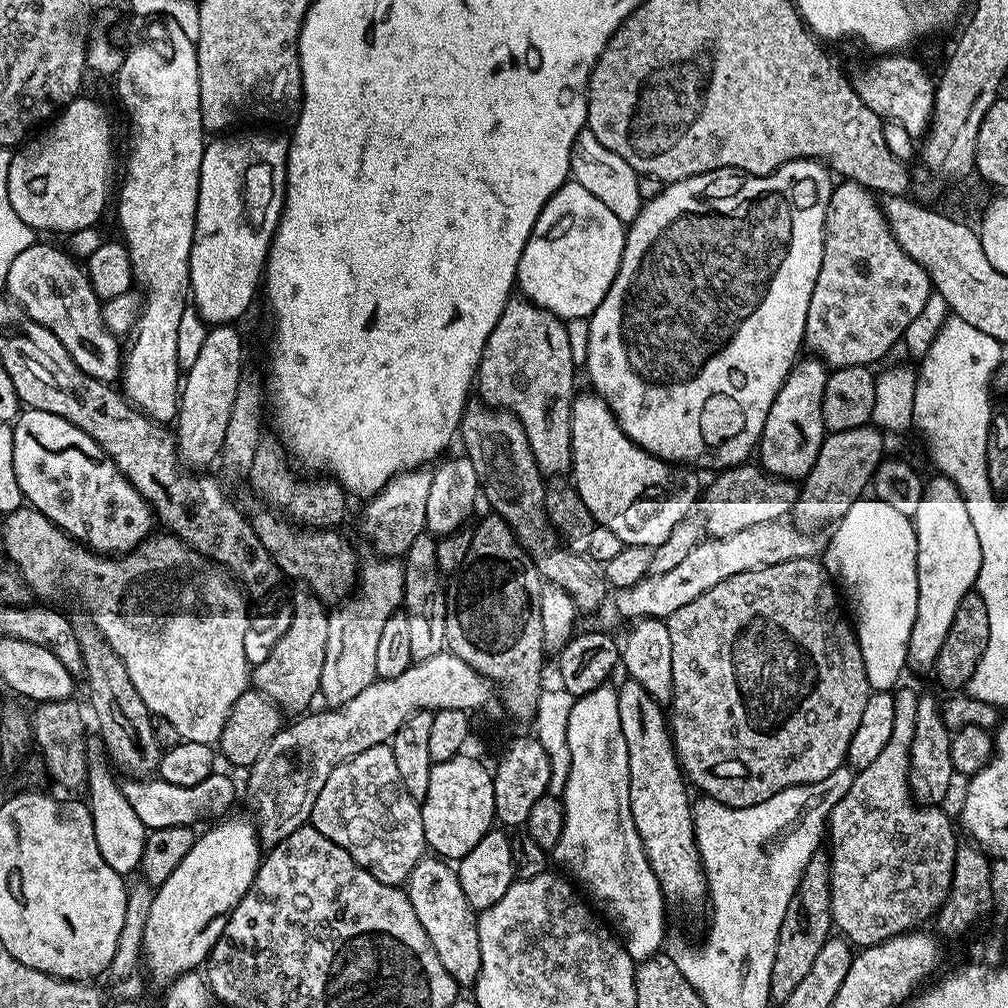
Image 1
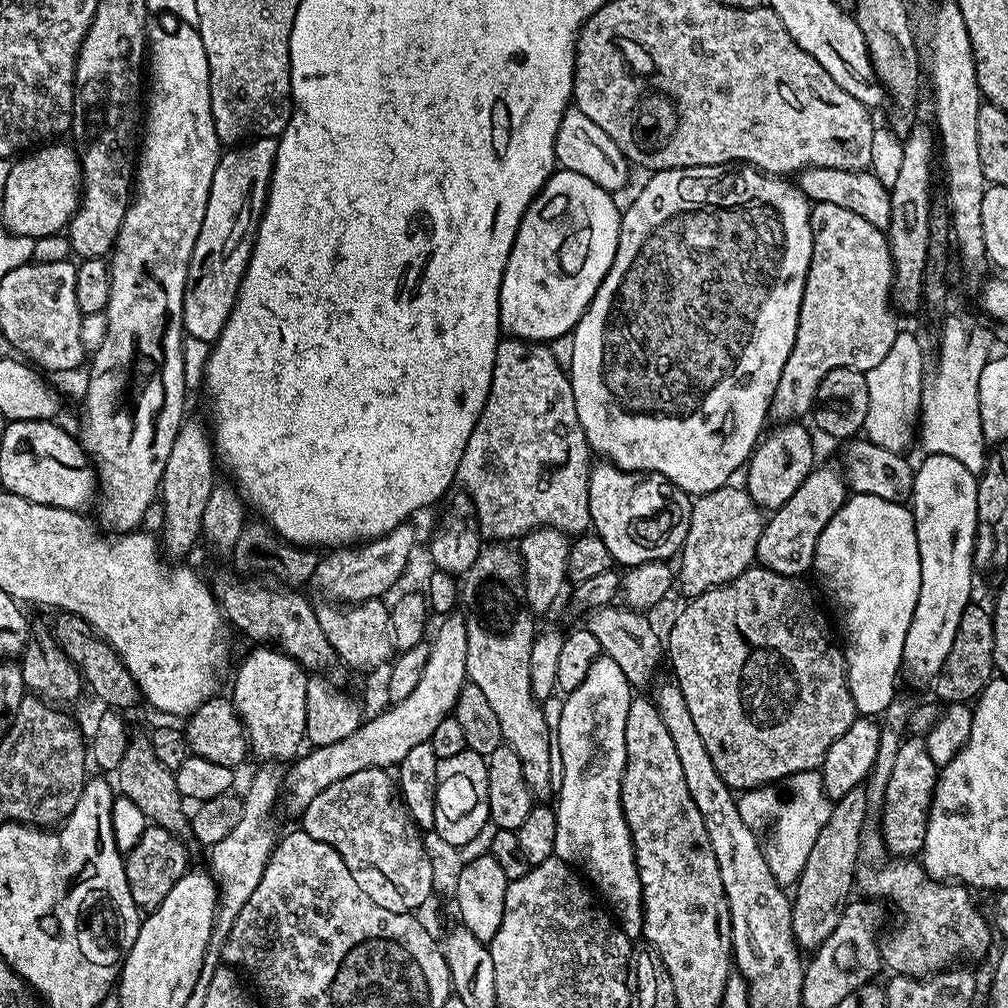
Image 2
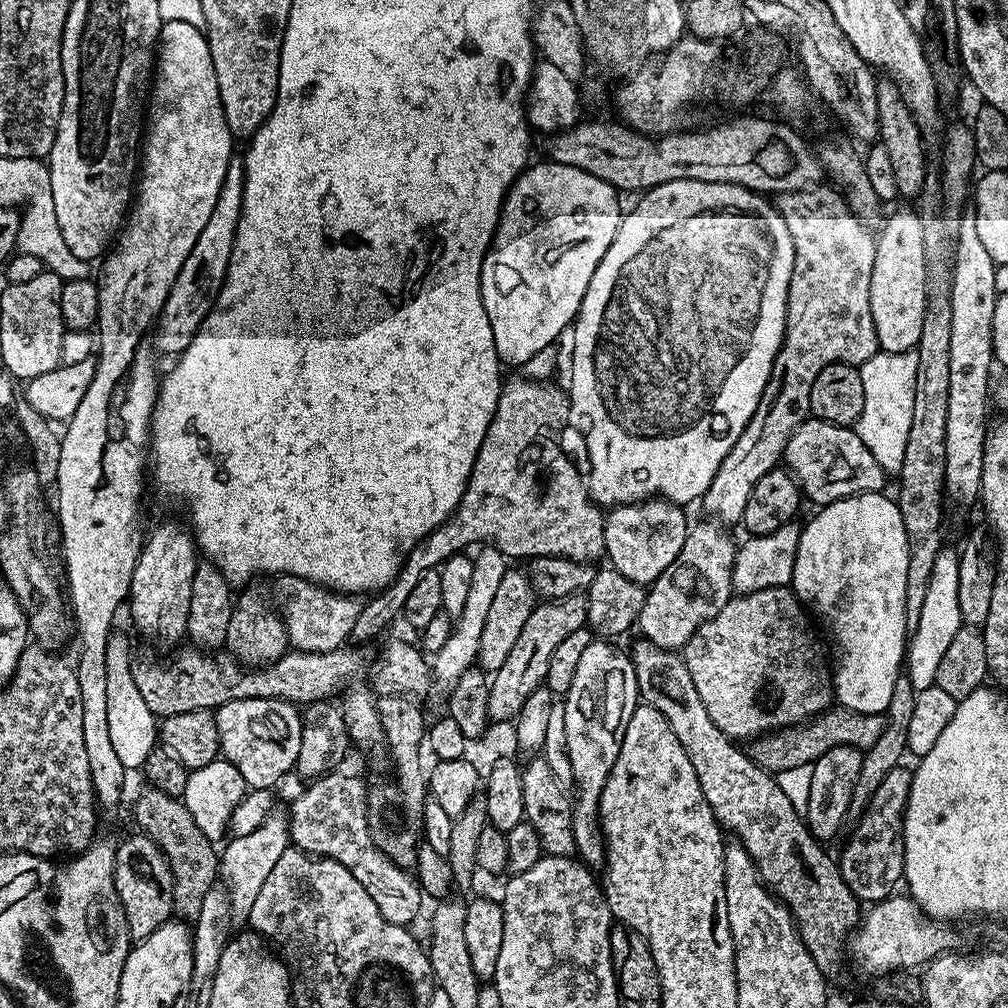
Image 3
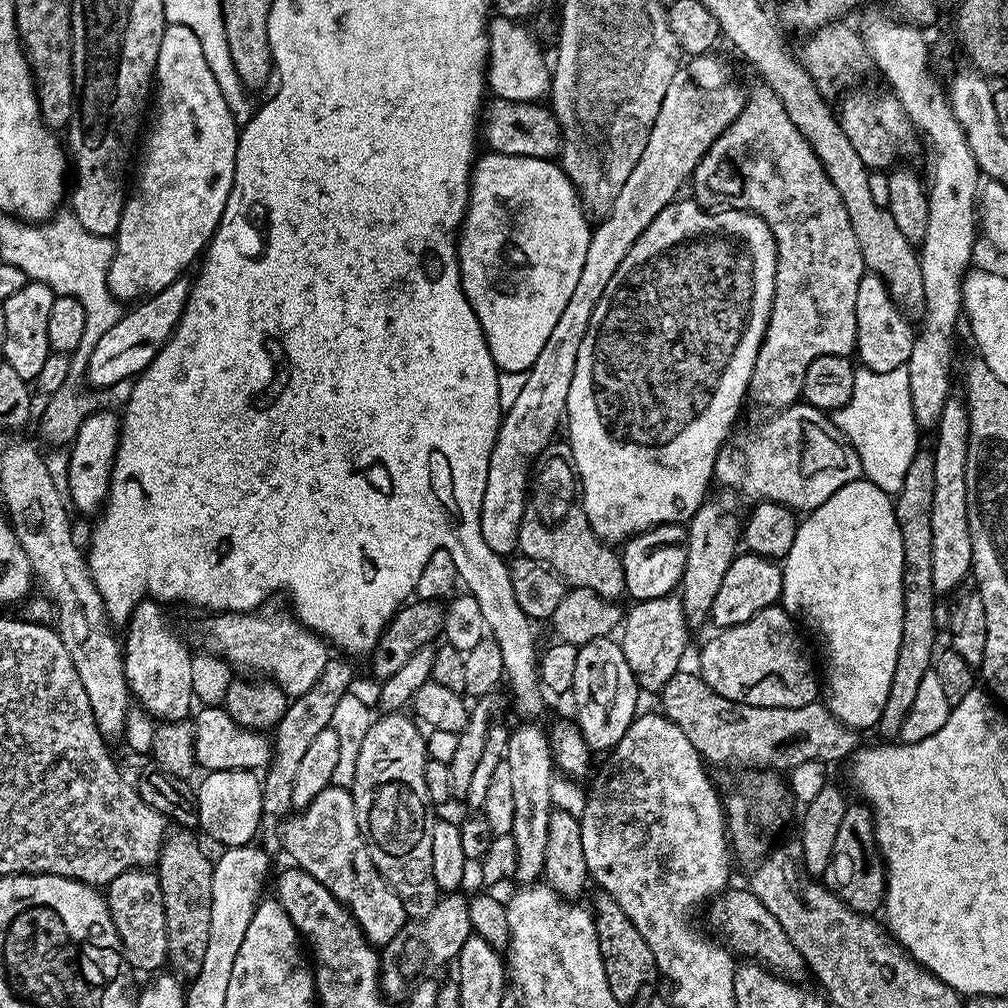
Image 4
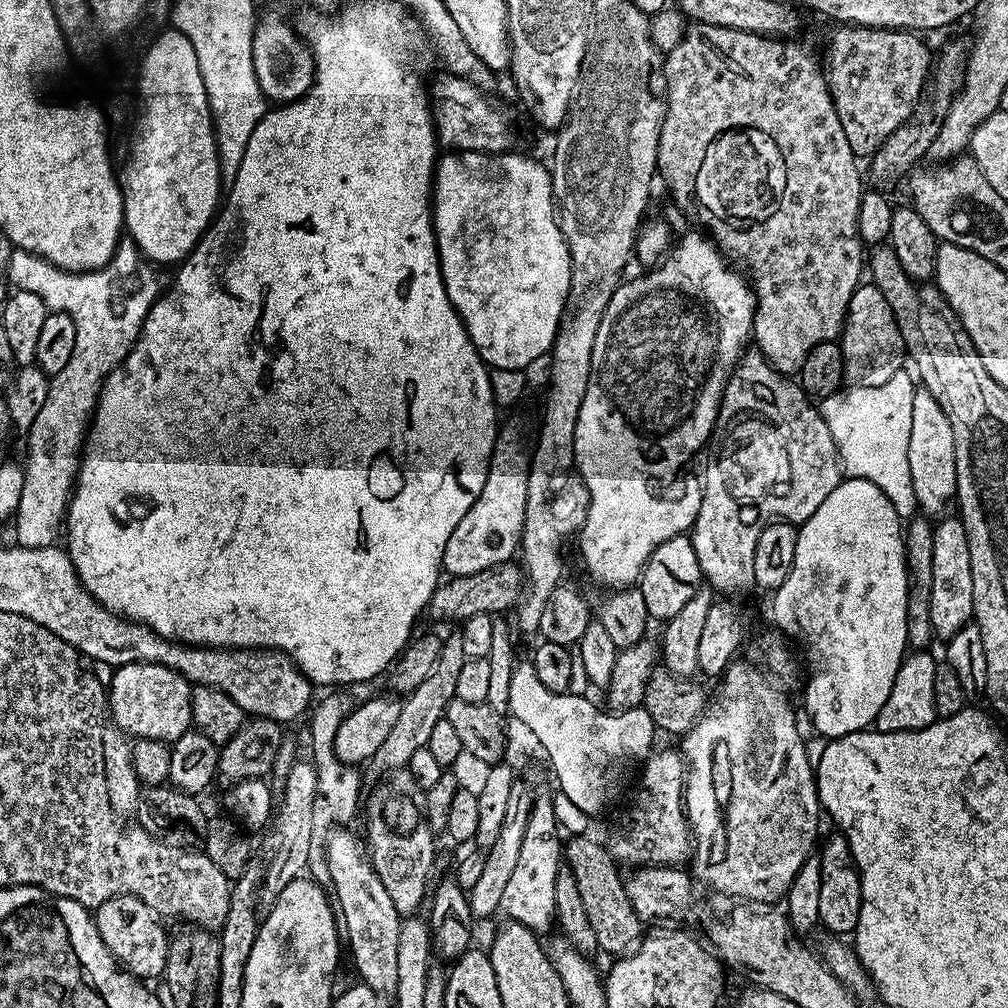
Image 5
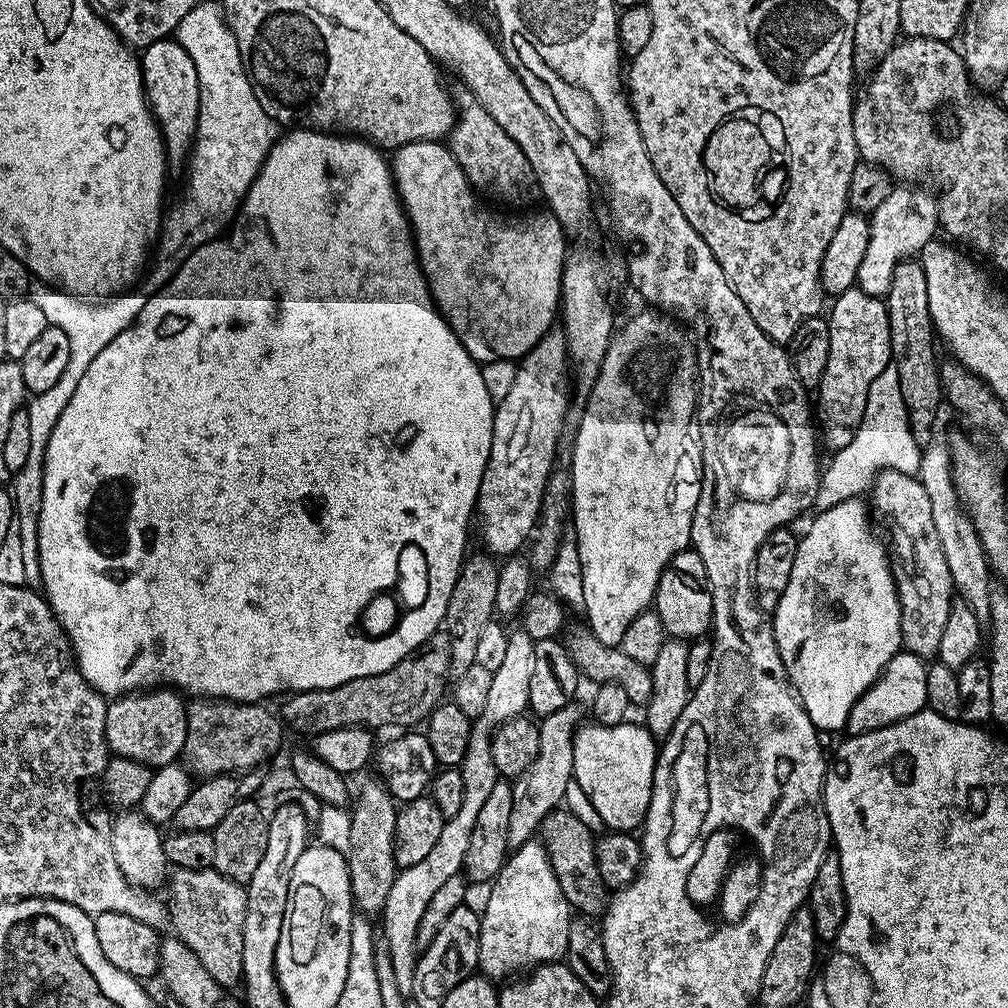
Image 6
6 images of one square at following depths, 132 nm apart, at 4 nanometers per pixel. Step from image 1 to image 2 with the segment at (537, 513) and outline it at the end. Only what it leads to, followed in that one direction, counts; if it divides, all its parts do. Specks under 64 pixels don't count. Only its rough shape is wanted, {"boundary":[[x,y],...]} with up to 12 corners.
{"boundary":[[605,604],[587,613],[600,651],[633,689],[656,672],[662,636],[643,611]]}

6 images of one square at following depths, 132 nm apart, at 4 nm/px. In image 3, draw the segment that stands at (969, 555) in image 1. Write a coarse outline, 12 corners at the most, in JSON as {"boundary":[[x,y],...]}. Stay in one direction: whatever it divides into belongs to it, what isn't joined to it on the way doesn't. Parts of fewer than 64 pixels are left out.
{"boundary":[[936,556],[904,668],[916,691],[935,685],[964,624],[958,556]]}

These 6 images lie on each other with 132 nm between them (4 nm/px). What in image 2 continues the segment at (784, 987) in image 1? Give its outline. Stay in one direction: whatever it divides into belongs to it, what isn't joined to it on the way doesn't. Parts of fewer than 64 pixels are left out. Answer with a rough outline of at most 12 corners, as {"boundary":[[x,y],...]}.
{"boundary":[[868,789],[850,790],[794,885],[804,950],[833,934],[854,892]]}

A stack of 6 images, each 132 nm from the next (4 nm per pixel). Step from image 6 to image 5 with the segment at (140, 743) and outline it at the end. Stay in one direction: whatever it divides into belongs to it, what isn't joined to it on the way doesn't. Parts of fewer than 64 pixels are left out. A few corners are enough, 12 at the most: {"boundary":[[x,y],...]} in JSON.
{"boundary":[[123,664],[106,692],[130,738],[173,742],[193,727],[186,678]]}

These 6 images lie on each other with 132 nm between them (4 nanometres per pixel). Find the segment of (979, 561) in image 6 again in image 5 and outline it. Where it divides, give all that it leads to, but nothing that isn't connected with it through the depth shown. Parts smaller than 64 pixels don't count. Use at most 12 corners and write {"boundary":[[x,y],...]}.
{"boundary":[[914,394],[906,458],[917,509],[953,503],[954,430],[934,394]]}

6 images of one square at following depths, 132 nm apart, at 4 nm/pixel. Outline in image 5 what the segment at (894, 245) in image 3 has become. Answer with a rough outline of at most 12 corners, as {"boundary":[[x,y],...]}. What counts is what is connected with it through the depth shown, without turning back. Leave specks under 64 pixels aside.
{"boundary":[[871,282],[854,290],[838,343],[853,389],[905,367],[894,310]]}

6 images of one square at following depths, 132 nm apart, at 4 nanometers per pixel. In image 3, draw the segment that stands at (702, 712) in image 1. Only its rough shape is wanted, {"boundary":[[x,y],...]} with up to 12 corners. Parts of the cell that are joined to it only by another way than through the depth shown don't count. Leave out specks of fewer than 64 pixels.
{"boundary":[[791,587],[737,595],[682,649],[729,740],[833,707]]}

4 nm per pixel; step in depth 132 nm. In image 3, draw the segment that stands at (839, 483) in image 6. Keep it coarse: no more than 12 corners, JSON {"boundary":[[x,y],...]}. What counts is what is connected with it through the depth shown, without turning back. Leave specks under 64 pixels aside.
{"boundary":[[876,351],[859,365],[854,431],[898,474],[914,415],[918,354]]}

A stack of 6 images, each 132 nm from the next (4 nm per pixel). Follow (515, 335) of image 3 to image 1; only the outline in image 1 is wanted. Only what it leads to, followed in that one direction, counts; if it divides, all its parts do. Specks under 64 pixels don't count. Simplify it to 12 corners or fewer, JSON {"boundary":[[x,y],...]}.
{"boundary":[[586,186],[542,206],[515,287],[565,322],[618,274],[625,224]]}

